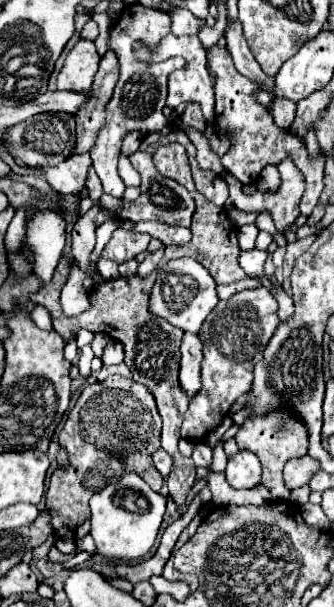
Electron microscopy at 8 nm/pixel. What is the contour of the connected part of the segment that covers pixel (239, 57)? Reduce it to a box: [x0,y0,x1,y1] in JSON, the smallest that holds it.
[224,18,276,94]

